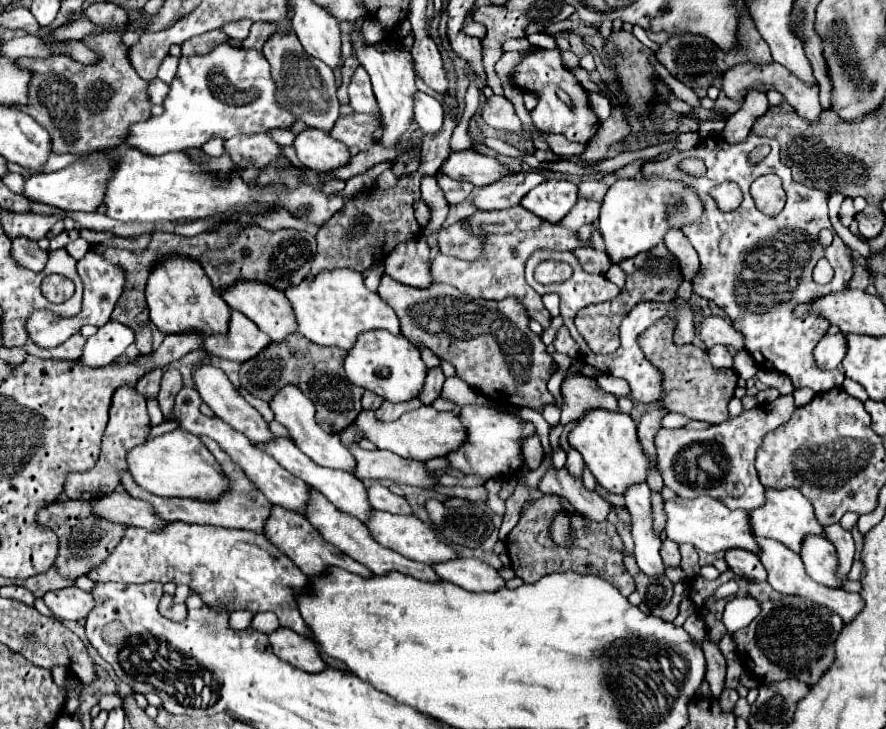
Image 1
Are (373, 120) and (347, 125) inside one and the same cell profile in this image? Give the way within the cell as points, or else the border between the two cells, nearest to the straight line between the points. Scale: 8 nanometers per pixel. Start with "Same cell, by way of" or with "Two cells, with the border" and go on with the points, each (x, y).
Same cell, by way of (359, 128)

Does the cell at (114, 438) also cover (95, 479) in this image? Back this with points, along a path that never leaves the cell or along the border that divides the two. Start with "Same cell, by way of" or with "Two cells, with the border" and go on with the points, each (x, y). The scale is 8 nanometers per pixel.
Same cell, by way of (109, 443)

